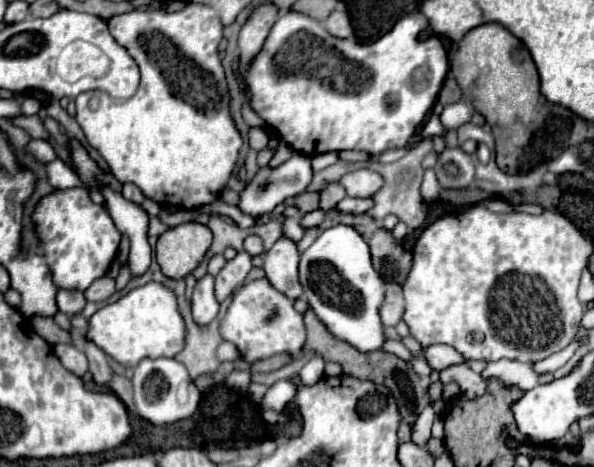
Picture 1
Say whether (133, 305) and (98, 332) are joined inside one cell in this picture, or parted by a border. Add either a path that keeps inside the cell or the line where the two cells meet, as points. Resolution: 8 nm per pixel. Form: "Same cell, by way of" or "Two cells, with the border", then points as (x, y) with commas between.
Same cell, by way of (118, 323)

